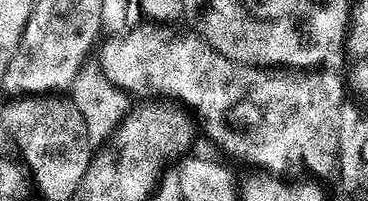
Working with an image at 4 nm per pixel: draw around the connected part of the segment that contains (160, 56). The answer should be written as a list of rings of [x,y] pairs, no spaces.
[[[151,21],[145,24],[138,24],[134,31],[127,33],[123,42],[108,42],[100,46],[99,66],[112,83],[126,89],[146,81],[165,96],[180,95],[190,99],[205,122],[208,138],[214,140],[225,152],[259,165],[258,168],[281,171],[277,169],[301,160],[321,177],[327,177],[336,170],[337,122],[341,116],[338,110],[335,112],[335,102],[338,104],[341,99],[338,91],[339,76],[261,69],[255,67],[259,65],[221,57],[191,32],[185,31],[183,35],[173,36],[170,26]]]

